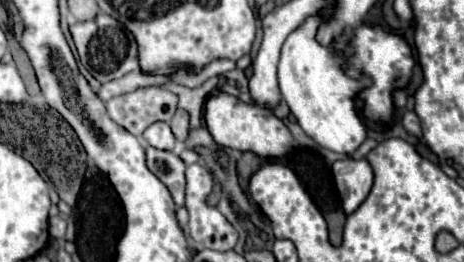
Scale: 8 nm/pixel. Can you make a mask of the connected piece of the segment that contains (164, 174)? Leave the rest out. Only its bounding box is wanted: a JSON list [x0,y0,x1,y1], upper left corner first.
[145,145,187,207]

